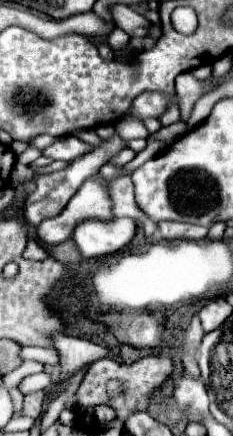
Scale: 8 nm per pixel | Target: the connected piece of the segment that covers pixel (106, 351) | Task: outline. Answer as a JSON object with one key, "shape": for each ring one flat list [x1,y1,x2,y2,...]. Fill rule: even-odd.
{"shape":[[58,336,54,340,54,346,56,350,60,352,60,378,55,388,58,389,61,383,80,366,84,364,90,364,94,360,102,360,102,358,116,358,118,354,106,346,100,346,100,344,94,344,86,338,80,338,80,336]]}

